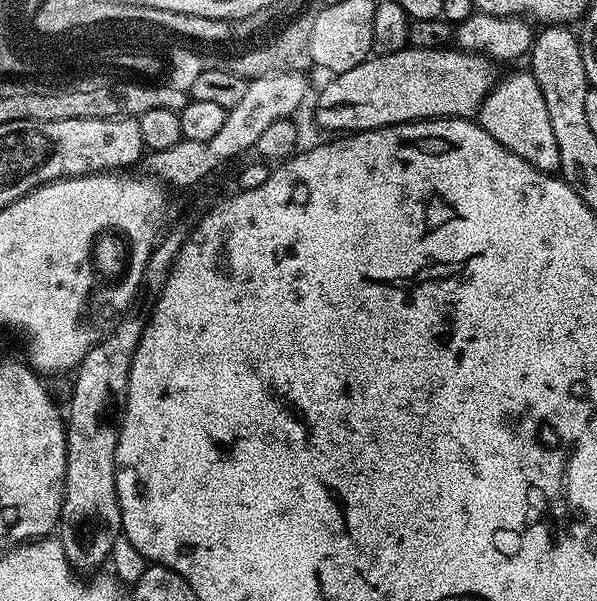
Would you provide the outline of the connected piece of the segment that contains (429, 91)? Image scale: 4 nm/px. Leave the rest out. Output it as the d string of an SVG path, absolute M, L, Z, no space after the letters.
M405 47L394 55L369 55L358 67L327 78L316 101L316 121L332 135L361 133L367 129L381 129L387 125L401 125L407 121L426 121L433 117L475 118L480 105L498 80L497 66L479 53L466 53L455 47L414 49Z

